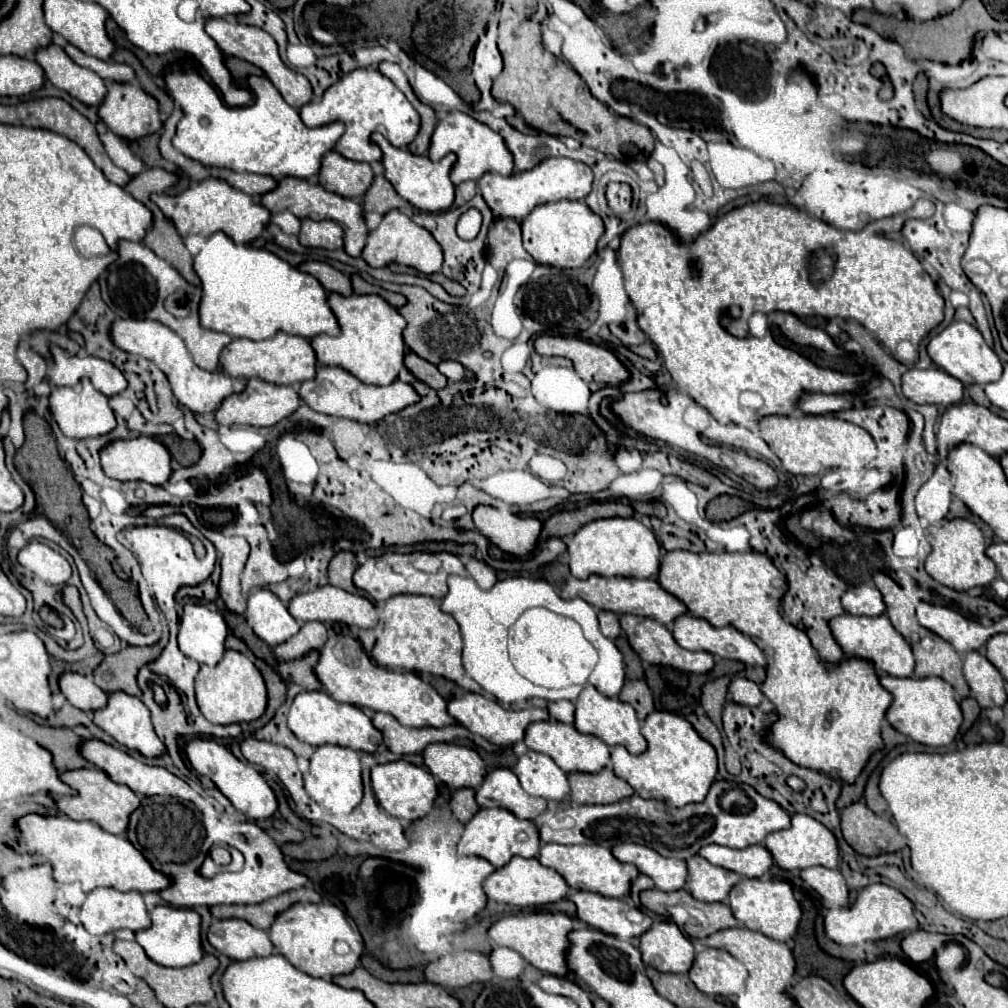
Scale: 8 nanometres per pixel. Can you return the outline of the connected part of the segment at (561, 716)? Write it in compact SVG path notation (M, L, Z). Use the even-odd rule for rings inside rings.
M557 700L557 702L549 702L549 714L551 718L565 722L565 724L573 724L573 716L575 716L575 704L569 700Z

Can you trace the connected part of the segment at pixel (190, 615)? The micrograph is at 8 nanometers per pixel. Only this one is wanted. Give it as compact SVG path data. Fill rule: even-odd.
M185 604L179 624L179 650L207 666L215 666L225 652L227 624L223 616L201 604Z

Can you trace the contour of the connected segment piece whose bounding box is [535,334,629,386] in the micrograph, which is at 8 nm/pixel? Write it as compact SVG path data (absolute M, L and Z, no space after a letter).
M542 334L535 340L535 350L541 356L563 356L573 360L575 372L585 380L585 382L597 382L601 386L619 386L629 378L629 372L625 366L615 358L615 354L609 348L589 342L585 339L572 336Z

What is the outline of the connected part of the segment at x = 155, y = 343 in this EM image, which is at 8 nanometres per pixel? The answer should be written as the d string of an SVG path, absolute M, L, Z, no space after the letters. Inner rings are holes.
M117 318L113 322L113 328L111 328L111 338L121 350L125 350L129 354L137 354L137 356L147 358L153 364L157 364L159 370L169 378L173 394L179 400L179 404L189 408L195 414L205 414L207 416L207 414L215 412L217 404L221 404L227 396L231 396L235 392L233 390L235 380L229 374L225 374L223 370L207 372L207 370L199 368L193 362L193 358L187 350L187 344L171 328L167 328L161 322L137 320L137 318L127 318L127 320Z

